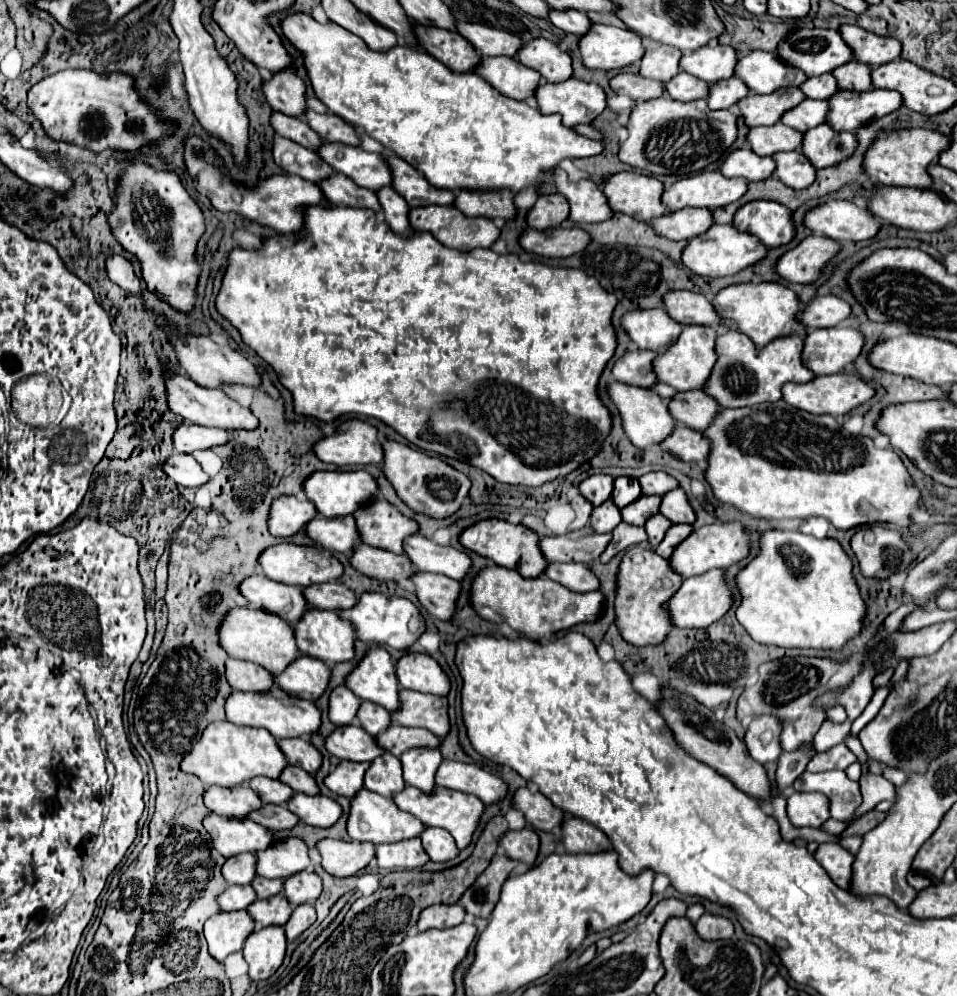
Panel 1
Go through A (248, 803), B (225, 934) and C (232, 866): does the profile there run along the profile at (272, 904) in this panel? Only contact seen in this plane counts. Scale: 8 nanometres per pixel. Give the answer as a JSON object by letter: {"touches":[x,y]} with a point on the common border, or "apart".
{"A":"apart","B":{"touches":[251,918]},"C":"apart"}

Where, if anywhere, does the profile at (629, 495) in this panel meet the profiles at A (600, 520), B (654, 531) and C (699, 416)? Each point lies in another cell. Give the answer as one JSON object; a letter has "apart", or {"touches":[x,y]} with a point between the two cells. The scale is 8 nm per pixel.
{"A":{"touches":[615,504]},"B":"apart","C":"apart"}

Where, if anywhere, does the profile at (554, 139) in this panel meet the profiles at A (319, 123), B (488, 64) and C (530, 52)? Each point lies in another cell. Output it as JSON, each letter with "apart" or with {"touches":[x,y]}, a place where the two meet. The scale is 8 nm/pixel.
{"A":{"touches":[344,119]},"B":{"touches":[496,88]},"C":"apart"}

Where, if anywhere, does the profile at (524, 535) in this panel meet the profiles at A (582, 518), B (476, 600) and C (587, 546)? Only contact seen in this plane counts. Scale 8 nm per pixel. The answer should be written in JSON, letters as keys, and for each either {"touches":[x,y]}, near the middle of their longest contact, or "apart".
{"A":"apart","B":{"touches":[516,570]},"C":{"touches":[541,550]}}

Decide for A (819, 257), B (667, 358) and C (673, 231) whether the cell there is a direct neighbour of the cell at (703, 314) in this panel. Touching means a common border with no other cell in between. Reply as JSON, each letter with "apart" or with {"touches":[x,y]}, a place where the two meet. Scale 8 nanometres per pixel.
{"A":"apart","B":{"touches":[700,324]},"C":"apart"}

